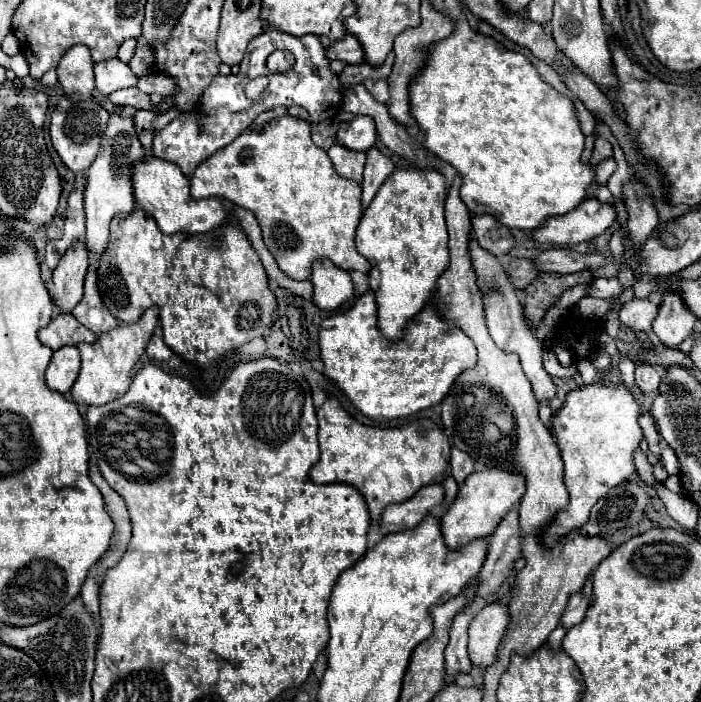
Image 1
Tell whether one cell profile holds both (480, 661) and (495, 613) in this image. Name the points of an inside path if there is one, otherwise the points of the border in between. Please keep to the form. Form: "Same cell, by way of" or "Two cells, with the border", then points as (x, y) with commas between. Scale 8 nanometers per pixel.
Same cell, by way of (482, 646)

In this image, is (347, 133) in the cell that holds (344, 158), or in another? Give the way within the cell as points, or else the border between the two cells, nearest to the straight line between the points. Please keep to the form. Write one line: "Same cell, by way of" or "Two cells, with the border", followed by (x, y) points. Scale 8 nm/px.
Two cells, with the border (336, 142), (339, 145), (342, 145), (343, 147), (350, 149), (351, 151), (366, 152)

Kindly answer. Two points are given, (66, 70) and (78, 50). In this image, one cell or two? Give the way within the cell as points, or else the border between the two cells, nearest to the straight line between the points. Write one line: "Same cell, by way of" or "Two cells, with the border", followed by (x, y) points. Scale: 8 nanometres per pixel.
Same cell, by way of (77, 62)

